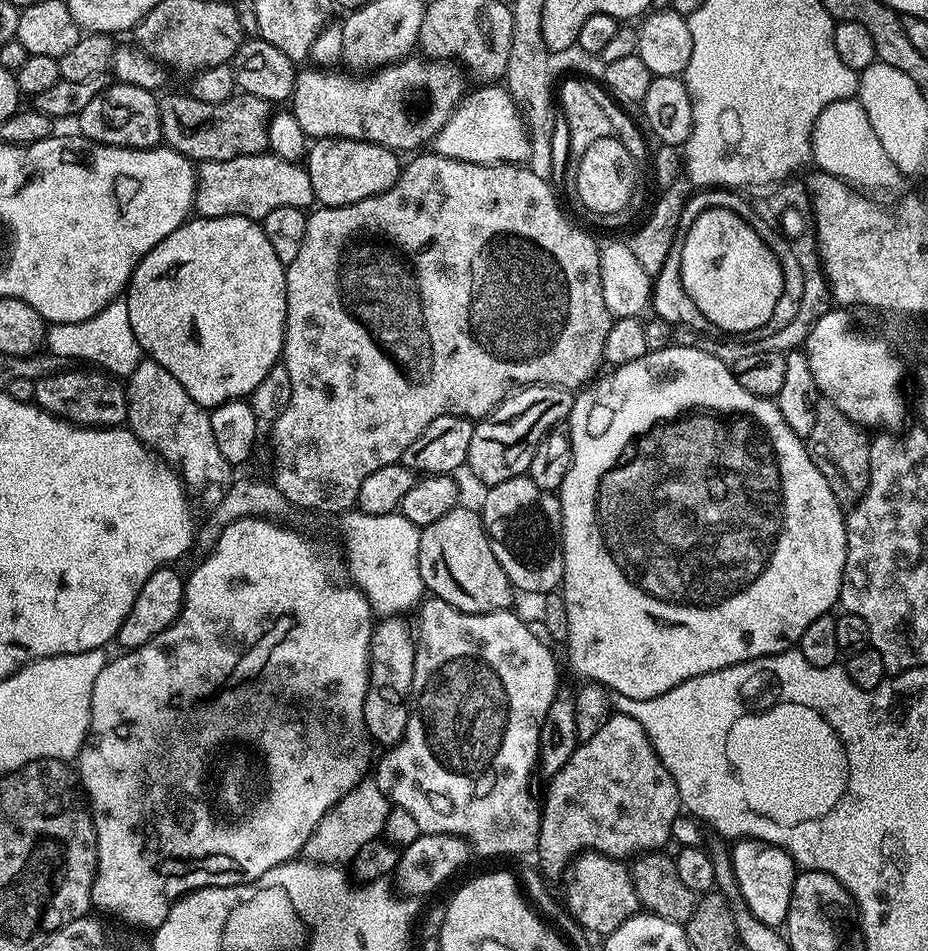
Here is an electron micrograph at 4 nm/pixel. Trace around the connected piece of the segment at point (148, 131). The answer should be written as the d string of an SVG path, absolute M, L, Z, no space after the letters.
M112 82L102 89L96 97L87 103L78 117L79 135L95 144L109 144L119 148L154 148L162 140L162 122L160 121L160 100L155 91Z

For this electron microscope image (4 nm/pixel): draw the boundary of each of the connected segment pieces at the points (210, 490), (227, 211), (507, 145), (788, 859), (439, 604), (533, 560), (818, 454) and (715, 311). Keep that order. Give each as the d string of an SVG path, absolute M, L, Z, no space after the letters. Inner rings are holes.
M151 358L141 359L134 374L126 377L126 391L128 394L127 427L131 428L132 433L159 459L172 465L193 493L196 491L208 506L216 505L224 497L228 485L233 483L234 468L226 462L226 458L222 458L218 445L214 443L214 430L210 430L210 418L206 409L198 402L194 402L194 398L190 398L186 390L182 390L182 382L178 382L178 378L170 374L170 370L166 370L157 360Z
M261 154L229 160L206 160L196 168L194 208L201 217L245 216L248 220L260 222L266 214L270 214L270 210L278 210L278 206L308 210L315 204L316 195L314 186L310 186L307 167L294 160Z
M492 82L487 86L480 86L477 92L472 91L461 101L459 107L452 112L446 126L436 135L434 148L439 155L446 158L454 158L462 162L474 162L475 164L519 164L523 165L529 159L532 151L532 142L528 134L520 108L514 102L514 98L508 93L507 87Z
M740 838L730 853L736 885L740 887L743 907L749 908L758 922L768 928L779 929L790 910L791 890L798 875L798 865L787 852L765 840Z
M435 598L425 599L419 605L415 613L416 620L414 619L416 638L414 682L412 683L406 734L399 744L385 751L388 753L381 758L380 765L378 765L378 760L374 768L374 783L384 791L384 795L395 807L397 804L420 827L421 833L445 832L447 836L462 836L474 845L475 851L477 848L484 856L500 856L503 852L531 853L536 847L536 839L540 833L540 814L535 807L532 809L532 796L528 793L528 783L532 780L532 771L535 773L538 768L542 722L546 722L546 714L550 706L558 699L556 660L552 657L551 650L514 613L515 611L512 610L463 612Z
M526 474L491 485L485 492L484 533L513 589L537 594L557 591L564 579L564 527L559 495L534 486Z
M821 398L818 402L818 418L814 422L814 430L806 438L808 453L812 455L814 466L822 470L822 478L830 482L830 490L834 490L834 498L842 506L851 506L864 496L870 482L870 446L869 433L861 425L855 424L846 414L834 406L834 402Z
M706 210L703 216L694 218L694 226L683 233L682 239L682 286L696 308L708 319L713 329L721 328L724 332L756 332L770 322L774 306L784 289L784 275L780 269L780 257L775 256L770 246L762 242L758 233L746 226L738 214L730 210ZM712 220L712 228L704 228L704 223Z

